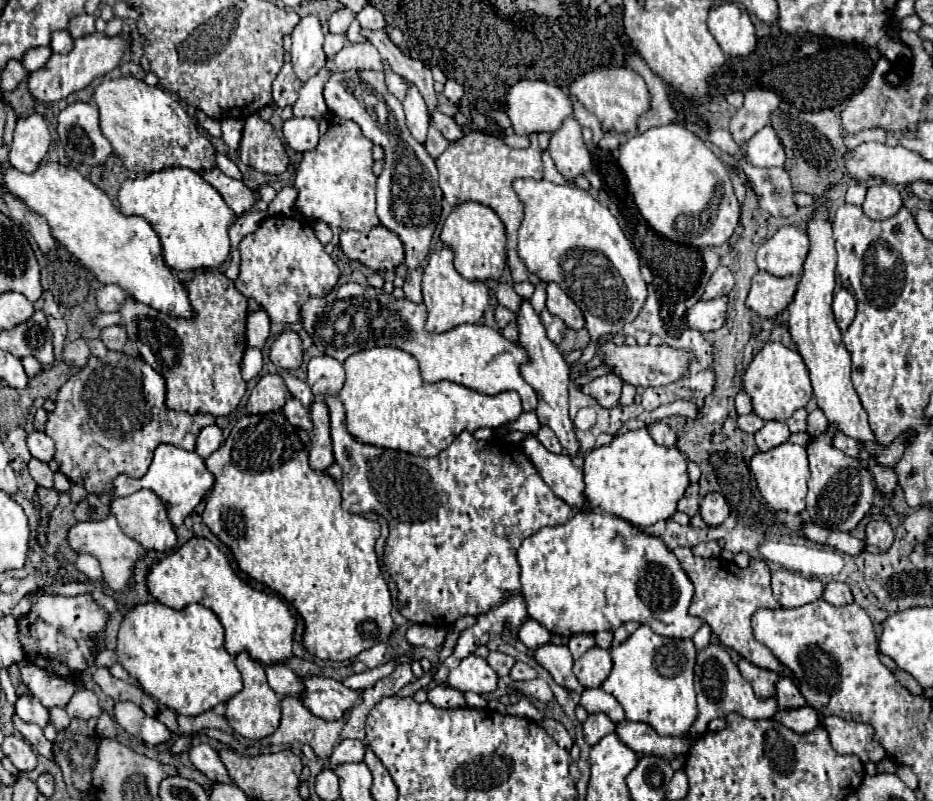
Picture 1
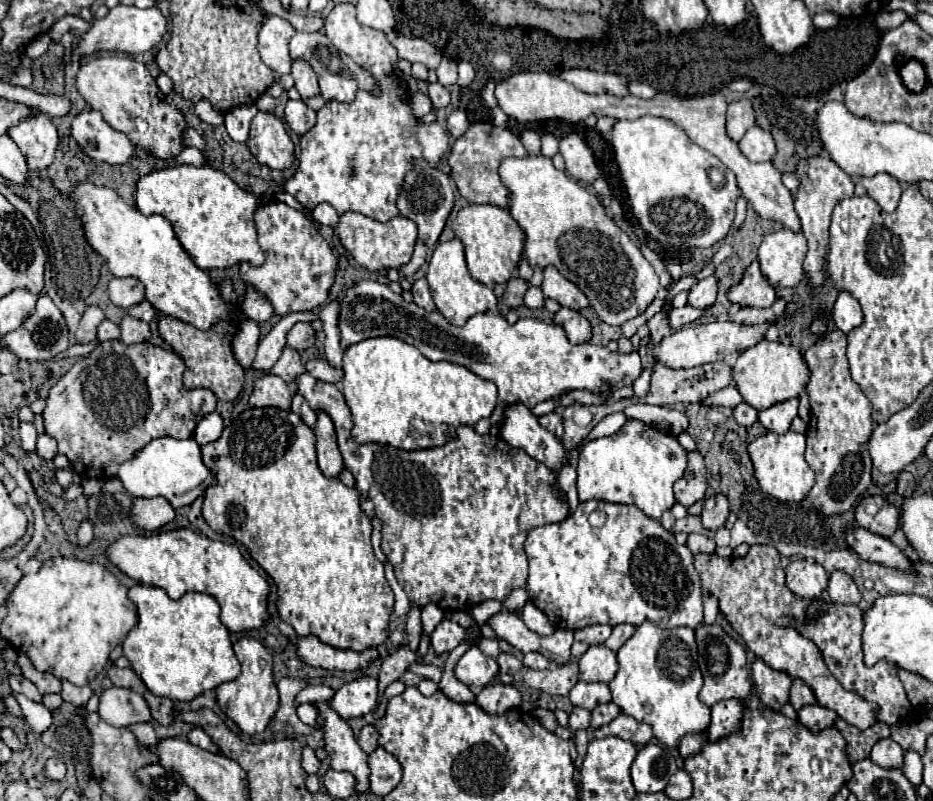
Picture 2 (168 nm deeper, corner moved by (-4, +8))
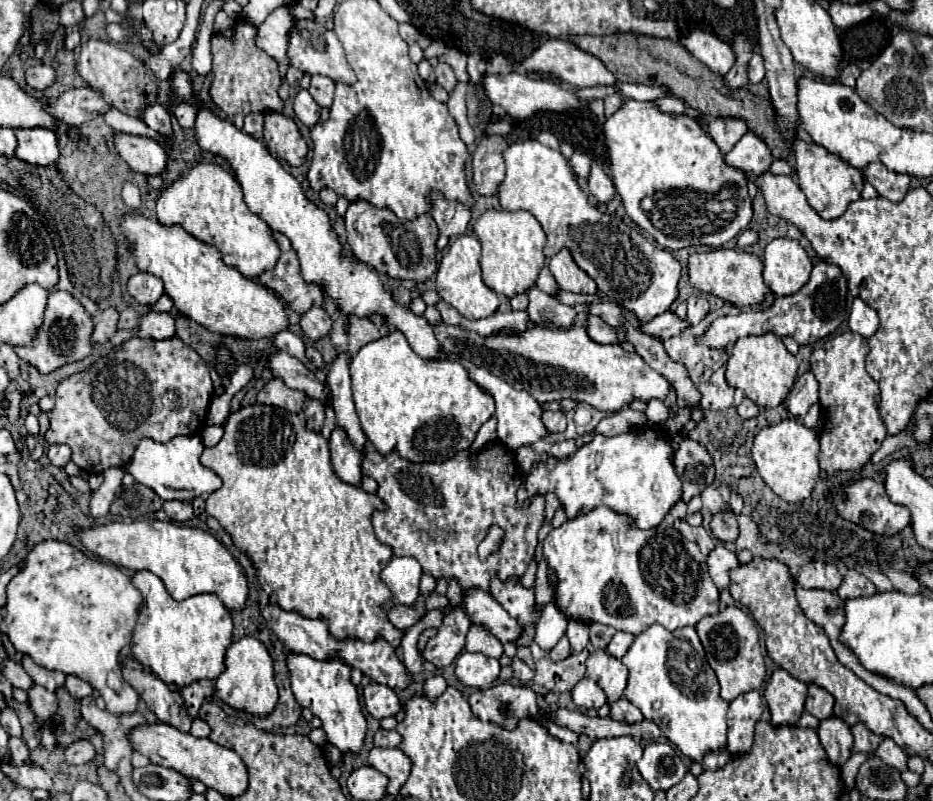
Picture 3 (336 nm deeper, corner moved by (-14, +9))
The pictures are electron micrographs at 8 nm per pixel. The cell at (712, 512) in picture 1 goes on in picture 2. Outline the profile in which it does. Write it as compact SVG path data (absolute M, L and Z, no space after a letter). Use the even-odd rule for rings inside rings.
M714 494L714 496L708 496L704 500L704 510L702 510L700 518L702 518L702 524L708 530L718 530L718 528L724 526L728 514L730 514L730 510L728 510L726 496L724 494Z

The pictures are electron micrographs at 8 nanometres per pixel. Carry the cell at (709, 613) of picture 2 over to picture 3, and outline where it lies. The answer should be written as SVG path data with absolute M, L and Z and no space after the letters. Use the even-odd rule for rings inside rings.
M722 543L716 545L708 557L706 557L706 565L708 565L708 571L710 571L710 577L714 579L716 587L718 589L724 589L730 585L730 571L736 569L740 563L736 559L736 553L734 551L728 551Z

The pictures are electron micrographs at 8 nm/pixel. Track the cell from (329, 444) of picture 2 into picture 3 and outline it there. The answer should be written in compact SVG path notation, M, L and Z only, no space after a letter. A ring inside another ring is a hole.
M338 427L332 431L330 437L330 453L332 453L332 467L336 475L348 485L362 483L362 455L352 447L346 433Z

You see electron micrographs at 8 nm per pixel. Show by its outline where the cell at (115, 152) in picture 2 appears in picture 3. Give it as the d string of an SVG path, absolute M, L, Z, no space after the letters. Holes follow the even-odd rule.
M118 133L116 151L122 155L122 159L130 165L132 171L144 175L162 175L166 171L168 153L158 141L150 137Z

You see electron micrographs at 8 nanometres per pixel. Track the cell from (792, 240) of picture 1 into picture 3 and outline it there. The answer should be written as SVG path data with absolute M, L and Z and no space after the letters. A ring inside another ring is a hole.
M780 237L766 245L764 283L776 297L794 295L810 279L812 261L798 241Z

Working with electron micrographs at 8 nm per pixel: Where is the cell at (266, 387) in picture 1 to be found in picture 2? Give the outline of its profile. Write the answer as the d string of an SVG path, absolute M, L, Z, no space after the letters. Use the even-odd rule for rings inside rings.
M264 374L262 378L256 380L254 384L254 392L250 396L250 406L262 408L262 406L276 406L276 408L290 408L292 402L292 392L288 388L288 384L274 374Z

